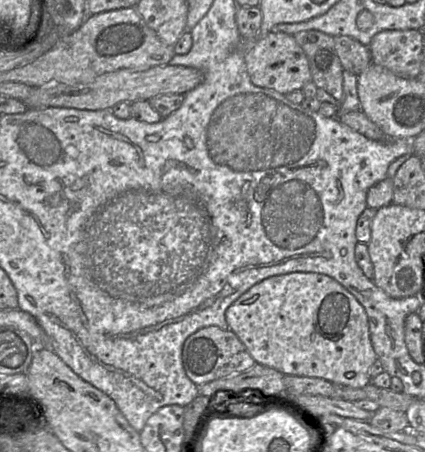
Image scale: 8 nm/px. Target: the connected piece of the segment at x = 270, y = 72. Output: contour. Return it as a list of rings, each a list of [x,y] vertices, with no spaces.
[[[270,31],[261,37],[245,54],[245,64],[254,85],[275,90],[283,95],[302,89],[311,81],[308,57],[294,36],[284,32]]]

